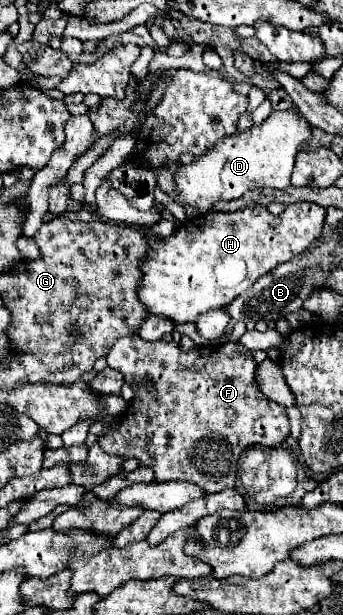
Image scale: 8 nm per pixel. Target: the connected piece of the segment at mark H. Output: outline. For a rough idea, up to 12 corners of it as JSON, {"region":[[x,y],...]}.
{"region":[[326,209],[204,213],[146,237],[138,299],[192,323],[306,251]]}

